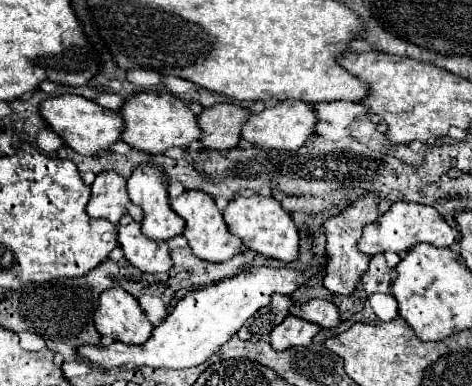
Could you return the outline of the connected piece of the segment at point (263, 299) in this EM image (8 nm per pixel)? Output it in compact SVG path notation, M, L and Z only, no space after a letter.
M251 268L239 276L225 278L205 288L197 288L187 292L171 310L171 314L155 326L151 338L141 346L129 346L123 342L113 342L109 346L79 346L75 352L91 362L93 366L101 366L103 370L115 368L191 368L203 364L211 354L215 354L241 326L247 318L251 318L259 308L271 302L271 294L293 294L299 284L303 284L317 270L307 270L305 274L289 270L289 268Z

